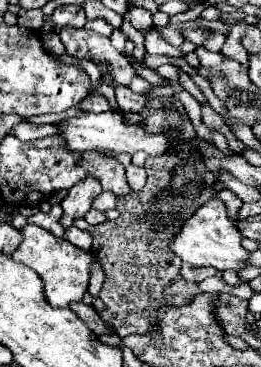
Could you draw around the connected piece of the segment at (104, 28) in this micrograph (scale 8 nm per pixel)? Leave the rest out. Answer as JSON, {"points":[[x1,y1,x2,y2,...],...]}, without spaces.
{"points":[[95,19,95,21,87,21,85,23,85,29,93,29,93,31,97,31,97,33,101,33,101,35,111,35,111,31,113,31,113,27,107,23,107,21,103,21,103,19]]}

